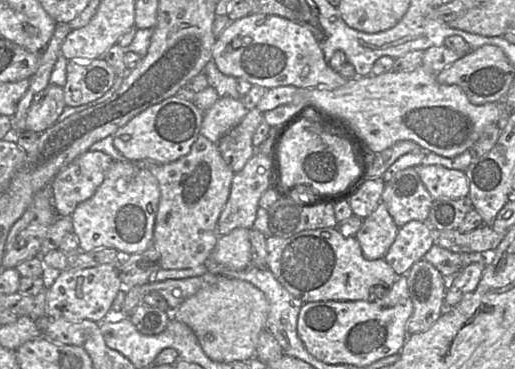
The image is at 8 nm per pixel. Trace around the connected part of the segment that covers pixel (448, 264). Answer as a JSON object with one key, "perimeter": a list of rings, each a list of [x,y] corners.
{"perimeter":[[[433,244],[423,259],[434,265],[445,278],[449,279],[471,263],[485,262],[486,265],[488,255],[482,253],[455,253]]]}

